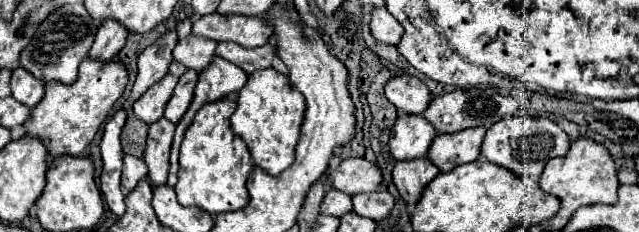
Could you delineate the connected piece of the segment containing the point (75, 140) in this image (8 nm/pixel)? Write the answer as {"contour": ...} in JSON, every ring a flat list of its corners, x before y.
{"contour":[[84,59,80,65,78,79,72,85,62,85,58,81,46,83,44,87,46,93,42,101,30,111,28,121,22,125,24,135,42,139,50,157,82,155,82,151,94,139,98,127,110,115,114,103,120,99,126,83,128,83,128,73,120,61,102,63,102,61]]}

